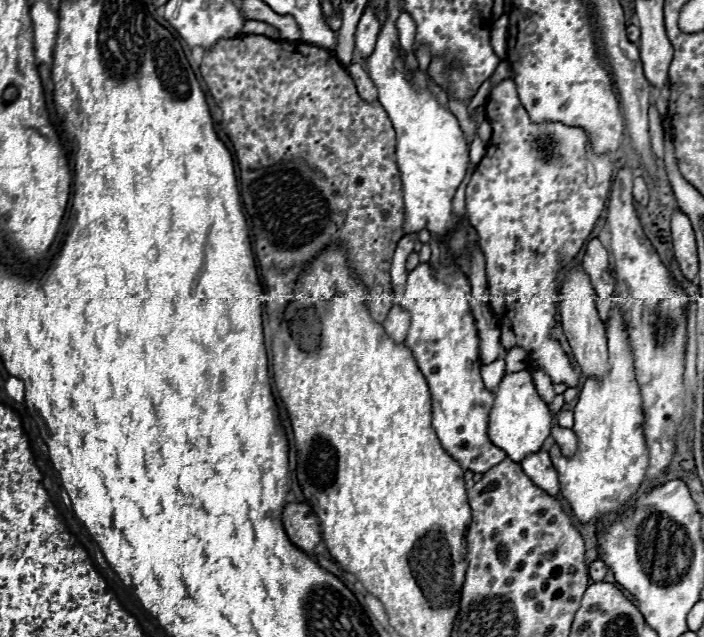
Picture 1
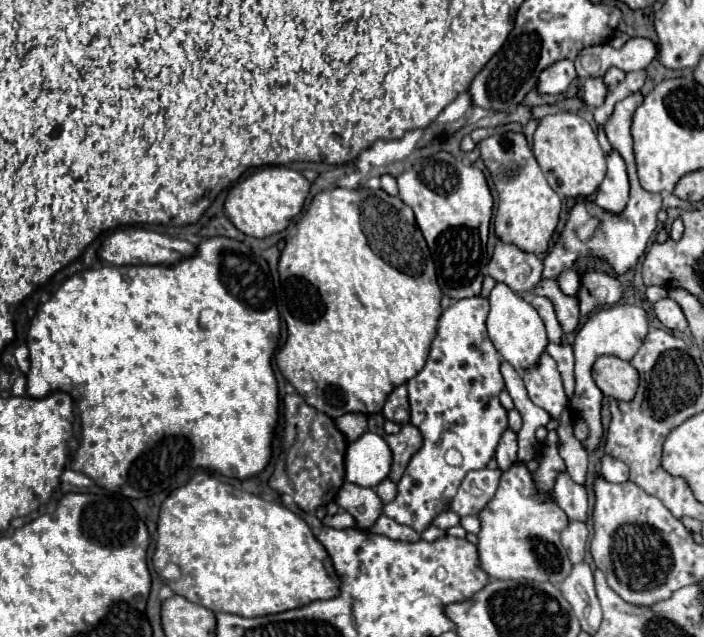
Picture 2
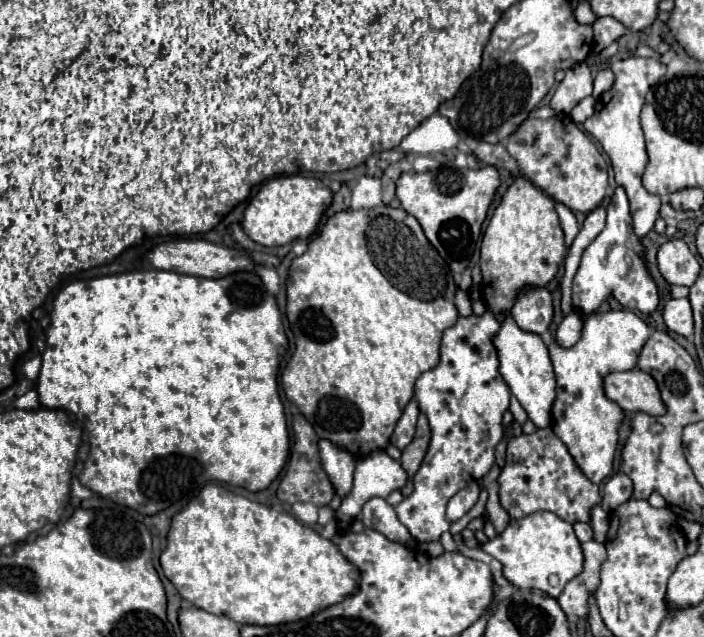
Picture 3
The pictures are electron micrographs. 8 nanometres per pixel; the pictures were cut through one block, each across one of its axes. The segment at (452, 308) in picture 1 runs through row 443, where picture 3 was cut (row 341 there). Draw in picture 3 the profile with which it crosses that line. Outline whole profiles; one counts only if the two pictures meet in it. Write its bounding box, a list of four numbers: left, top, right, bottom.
[396,312,510,542]

